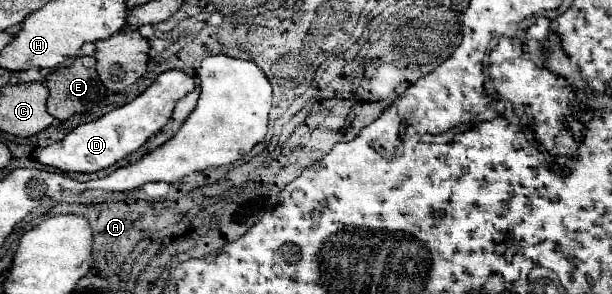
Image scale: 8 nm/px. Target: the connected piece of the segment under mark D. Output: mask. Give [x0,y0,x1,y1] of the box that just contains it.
[39,70,195,172]

